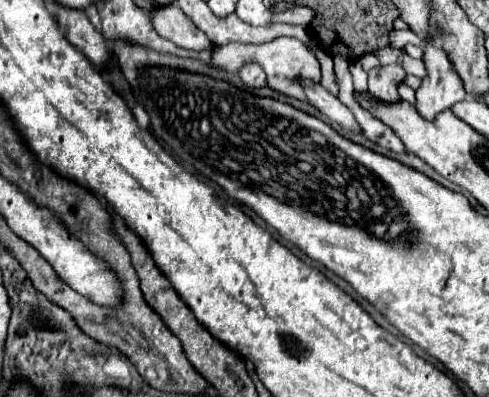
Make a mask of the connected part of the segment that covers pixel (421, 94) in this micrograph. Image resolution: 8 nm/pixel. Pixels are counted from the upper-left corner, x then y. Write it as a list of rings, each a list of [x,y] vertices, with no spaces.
[[[423,41],[423,47],[427,77],[415,91],[415,109],[423,119],[433,121],[441,111],[465,99],[465,89],[445,51],[433,41]]]

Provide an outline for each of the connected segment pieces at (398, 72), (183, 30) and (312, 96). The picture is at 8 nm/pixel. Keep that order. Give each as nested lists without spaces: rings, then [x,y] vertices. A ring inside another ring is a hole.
[[[399,63],[373,69],[373,73],[369,73],[369,95],[381,103],[401,101],[397,93],[397,83],[401,83],[403,77],[405,77],[405,69]]]
[[[163,7],[157,11],[157,15],[151,15],[155,31],[163,37],[173,41],[177,47],[189,49],[189,51],[205,51],[211,49],[213,43],[207,39],[207,35],[201,35],[189,19],[185,19],[185,13],[179,11],[179,7]]]
[[[305,81],[305,93],[307,93],[311,105],[317,107],[323,115],[327,115],[341,129],[349,129],[353,133],[361,133],[361,127],[357,125],[353,113],[335,95],[325,91],[325,87],[321,87],[319,83]]]

